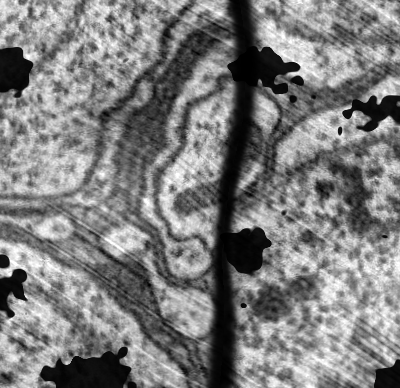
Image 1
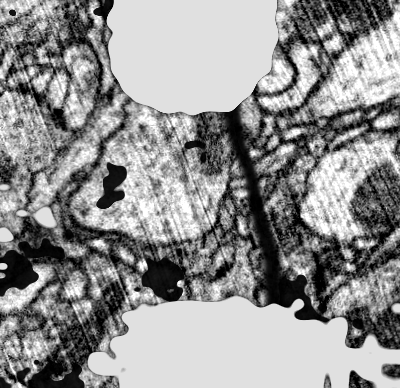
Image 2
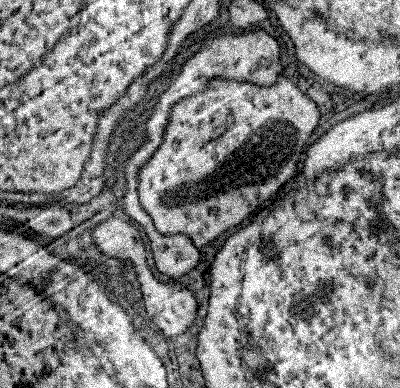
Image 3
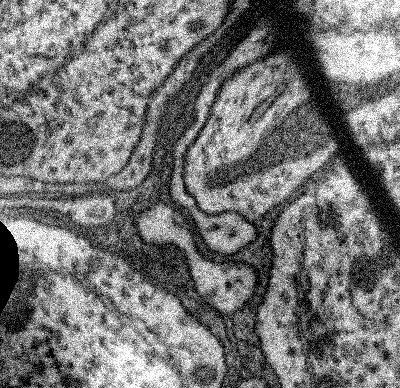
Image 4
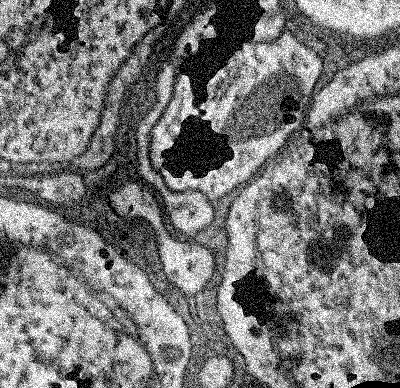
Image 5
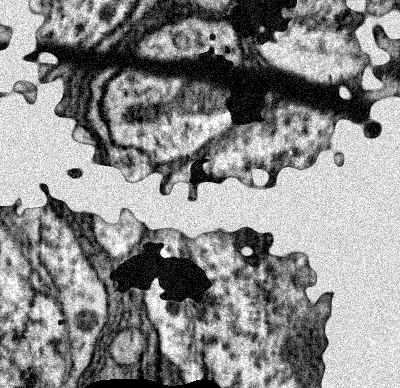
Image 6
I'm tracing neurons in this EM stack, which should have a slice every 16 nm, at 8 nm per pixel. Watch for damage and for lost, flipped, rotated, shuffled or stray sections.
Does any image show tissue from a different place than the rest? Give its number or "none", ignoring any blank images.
2

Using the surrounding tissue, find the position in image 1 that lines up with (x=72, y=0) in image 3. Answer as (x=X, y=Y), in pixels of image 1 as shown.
(x=69, y=5)

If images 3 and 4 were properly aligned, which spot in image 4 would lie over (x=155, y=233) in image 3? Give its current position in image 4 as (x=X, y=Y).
(x=200, y=215)

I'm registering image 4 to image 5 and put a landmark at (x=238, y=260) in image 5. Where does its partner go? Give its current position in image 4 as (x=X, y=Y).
(x=284, y=276)

